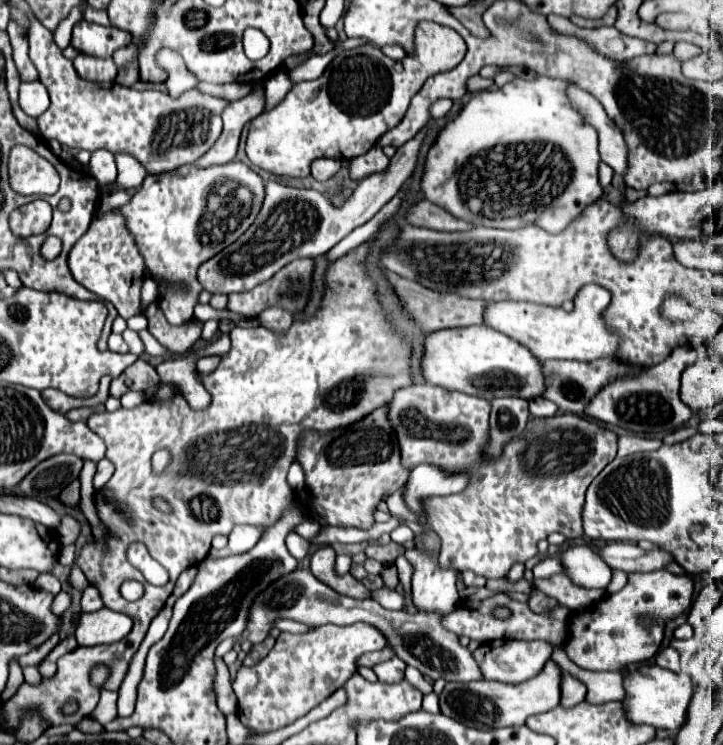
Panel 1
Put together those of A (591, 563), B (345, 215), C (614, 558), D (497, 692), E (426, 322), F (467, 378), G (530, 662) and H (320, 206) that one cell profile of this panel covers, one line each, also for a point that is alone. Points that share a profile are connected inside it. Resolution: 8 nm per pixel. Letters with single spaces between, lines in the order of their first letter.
A
B H
C
D
E
F
G

